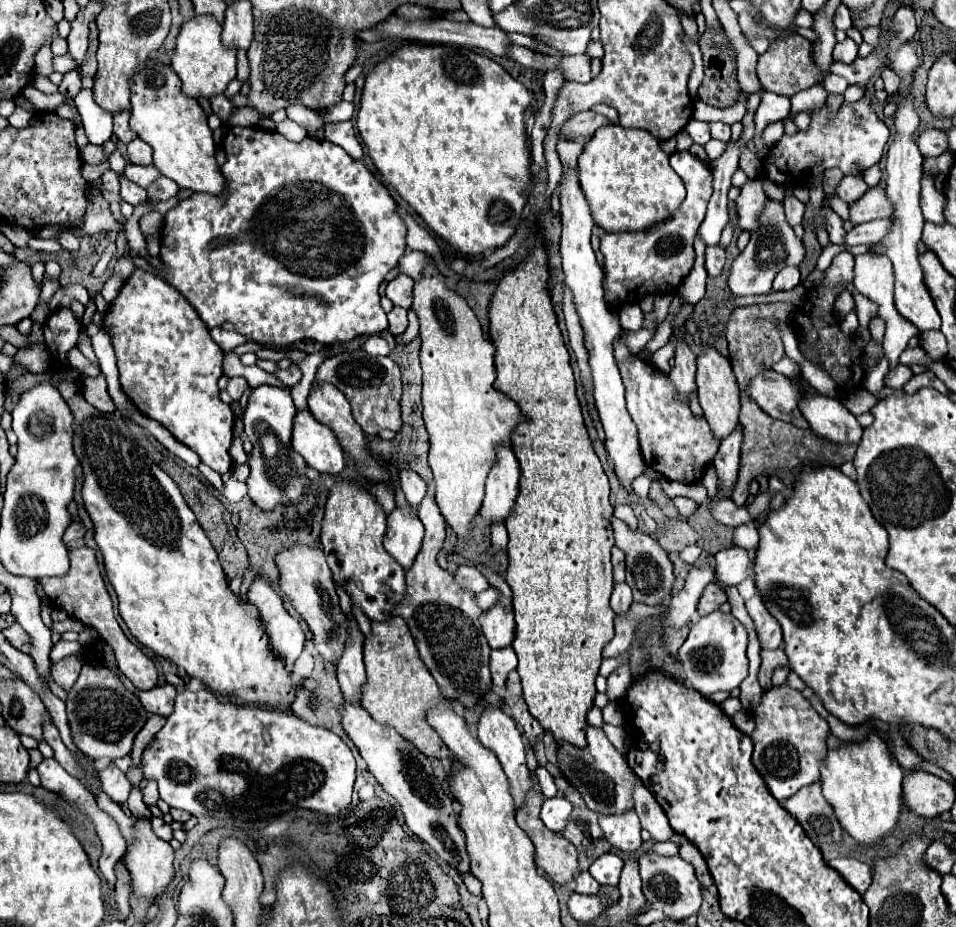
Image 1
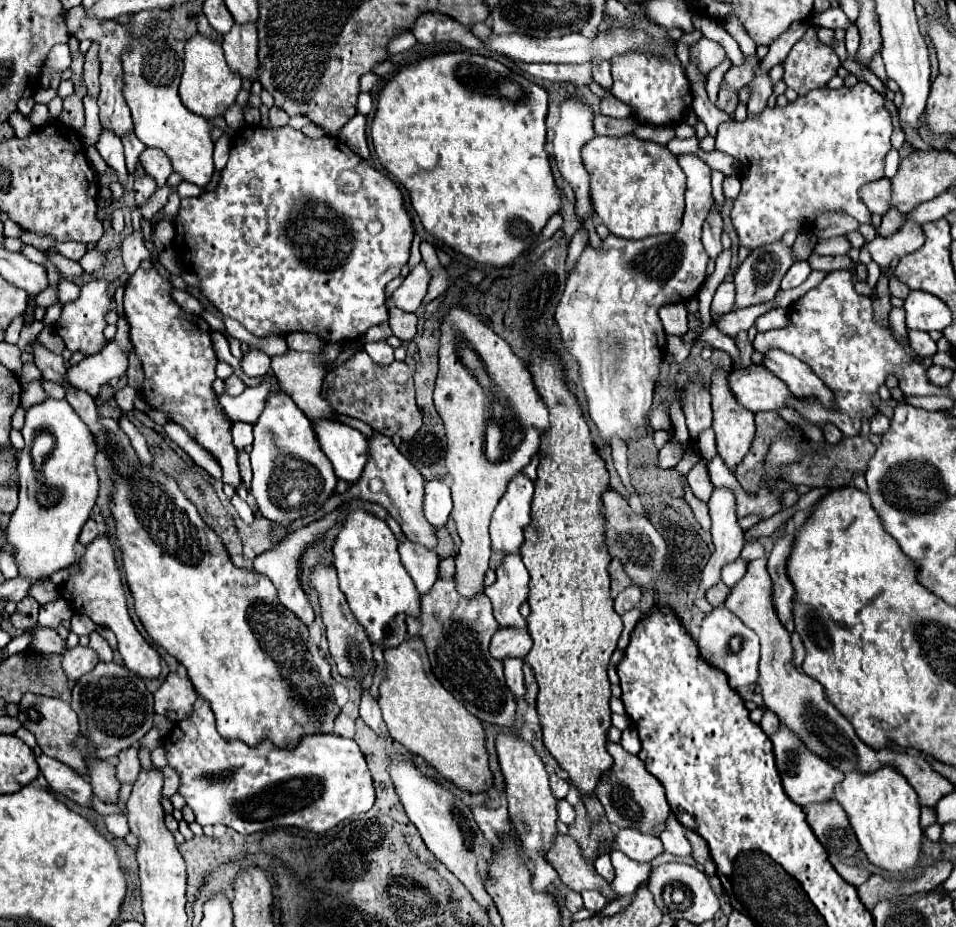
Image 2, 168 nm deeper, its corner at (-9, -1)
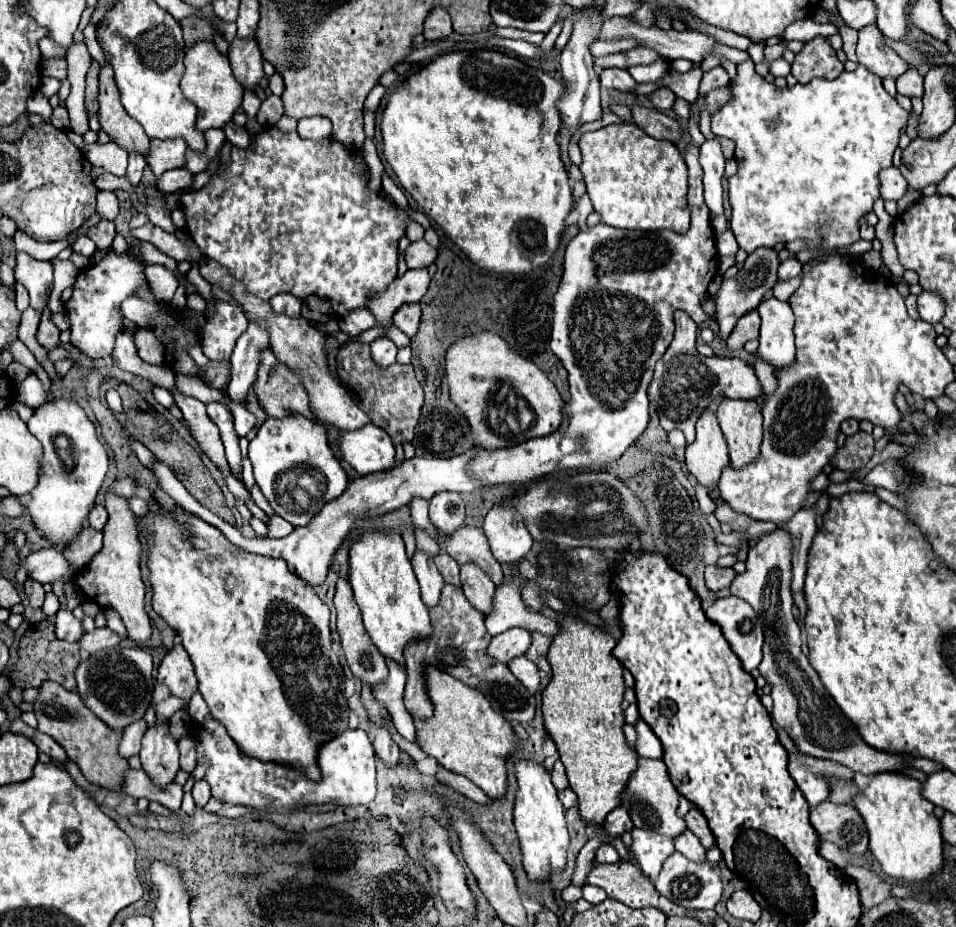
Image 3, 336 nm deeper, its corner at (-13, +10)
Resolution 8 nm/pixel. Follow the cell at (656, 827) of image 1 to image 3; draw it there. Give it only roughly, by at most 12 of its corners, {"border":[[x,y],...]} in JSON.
{"border":[[682,832],[674,846],[694,862],[706,862],[706,848],[690,832]]}

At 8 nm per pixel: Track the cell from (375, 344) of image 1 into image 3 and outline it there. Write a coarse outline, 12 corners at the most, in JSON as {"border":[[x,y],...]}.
{"border":[[390,338],[370,344],[372,360],[380,368],[396,362],[398,348]]}

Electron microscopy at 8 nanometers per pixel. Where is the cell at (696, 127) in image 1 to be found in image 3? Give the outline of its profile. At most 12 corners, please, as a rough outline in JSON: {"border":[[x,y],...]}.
{"border":[[716,140],[700,146],[704,200],[722,214],[724,156]]}

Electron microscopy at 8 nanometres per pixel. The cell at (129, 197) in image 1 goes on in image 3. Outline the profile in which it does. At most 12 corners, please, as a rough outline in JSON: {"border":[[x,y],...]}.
{"border":[[188,168],[168,170],[158,190],[170,194],[194,182]]}

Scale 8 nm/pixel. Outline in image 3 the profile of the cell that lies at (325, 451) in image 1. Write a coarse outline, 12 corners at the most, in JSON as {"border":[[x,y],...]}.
{"border":[[368,424],[342,432],[342,456],[360,476],[396,466],[392,440]]}

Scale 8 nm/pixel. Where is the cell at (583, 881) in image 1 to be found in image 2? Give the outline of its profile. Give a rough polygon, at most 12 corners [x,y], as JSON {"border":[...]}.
{"border":[[584,891],[584,907],[604,909],[608,899],[598,891]]}

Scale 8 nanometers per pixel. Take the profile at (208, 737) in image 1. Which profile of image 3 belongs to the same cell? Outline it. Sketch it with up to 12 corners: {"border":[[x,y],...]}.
{"border":[[208,716],[192,724],[212,796],[254,810],[368,804],[364,730],[318,752],[322,780],[244,756]]}

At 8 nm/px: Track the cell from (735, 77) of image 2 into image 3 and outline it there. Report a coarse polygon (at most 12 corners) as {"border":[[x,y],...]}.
{"border":[[716,66],[704,74],[698,92],[728,86],[726,70]]}

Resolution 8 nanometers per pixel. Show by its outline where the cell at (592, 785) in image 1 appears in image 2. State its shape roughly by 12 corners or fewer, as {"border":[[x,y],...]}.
{"border":[[608,741],[614,763],[596,785],[606,819],[652,833],[670,813],[664,787]]}

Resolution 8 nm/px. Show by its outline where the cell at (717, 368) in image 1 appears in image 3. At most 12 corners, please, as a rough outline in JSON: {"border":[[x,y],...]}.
{"border":[[724,398],[716,416],[732,468],[754,462],[762,442],[758,402]]}

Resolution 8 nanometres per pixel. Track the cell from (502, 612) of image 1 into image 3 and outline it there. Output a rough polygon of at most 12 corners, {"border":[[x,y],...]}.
{"border":[[510,628],[494,636],[488,656],[508,664],[530,648],[530,632]]}

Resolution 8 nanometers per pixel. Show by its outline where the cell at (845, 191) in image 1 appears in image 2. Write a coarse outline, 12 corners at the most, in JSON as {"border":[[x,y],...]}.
{"border":[[890,179],[866,183],[860,199],[872,213],[890,209]]}

